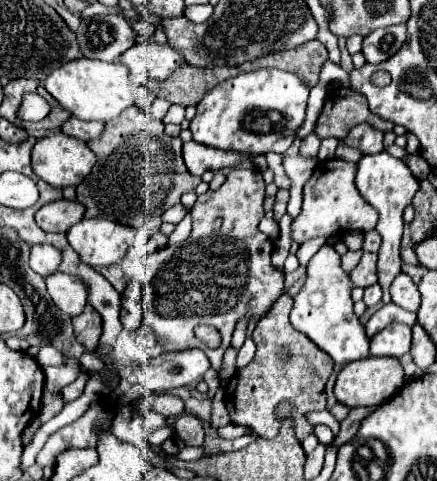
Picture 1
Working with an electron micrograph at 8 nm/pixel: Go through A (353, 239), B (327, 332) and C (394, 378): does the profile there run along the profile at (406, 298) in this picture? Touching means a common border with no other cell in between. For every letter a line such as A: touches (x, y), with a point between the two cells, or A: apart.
A: apart
B: apart
C: apart

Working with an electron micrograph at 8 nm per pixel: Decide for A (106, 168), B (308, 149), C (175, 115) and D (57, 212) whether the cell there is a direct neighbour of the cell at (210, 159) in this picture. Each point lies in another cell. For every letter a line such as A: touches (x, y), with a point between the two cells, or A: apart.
A: touches (185, 163)
B: apart
C: apart
D: apart

